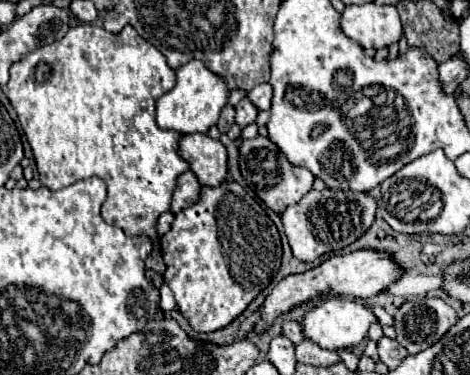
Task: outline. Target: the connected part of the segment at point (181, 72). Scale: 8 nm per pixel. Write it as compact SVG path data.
M190 61L176 71L176 85L172 91L156 101L156 123L160 129L172 129L182 135L186 133L208 133L212 125L218 123L222 107L228 103L228 87L224 77L218 77L202 61Z

